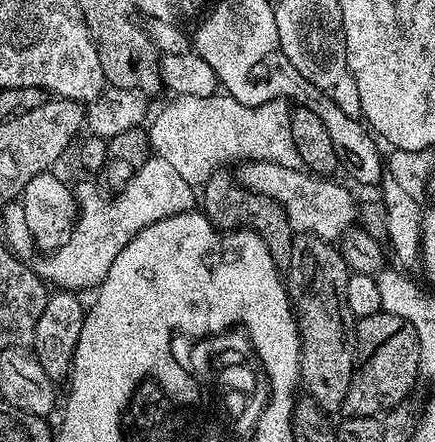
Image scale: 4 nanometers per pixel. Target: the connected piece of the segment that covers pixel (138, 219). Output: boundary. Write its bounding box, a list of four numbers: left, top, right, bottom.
[40,155,198,292]

